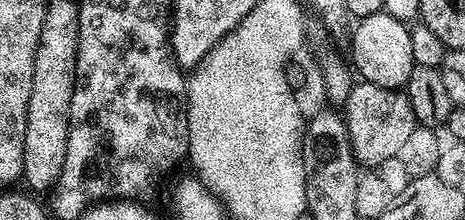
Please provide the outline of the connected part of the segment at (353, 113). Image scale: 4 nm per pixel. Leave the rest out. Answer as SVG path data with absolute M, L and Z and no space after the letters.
M365 80L352 84L345 106L345 120L356 162L363 167L379 166L390 157L398 157L401 147L417 126L406 92L377 87Z

